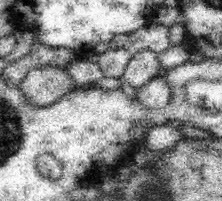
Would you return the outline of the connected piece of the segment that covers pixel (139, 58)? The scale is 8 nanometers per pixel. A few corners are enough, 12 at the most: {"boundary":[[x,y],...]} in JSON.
{"boundary":[[154,51],[136,53],[126,65],[122,83],[134,89],[158,77]]}

